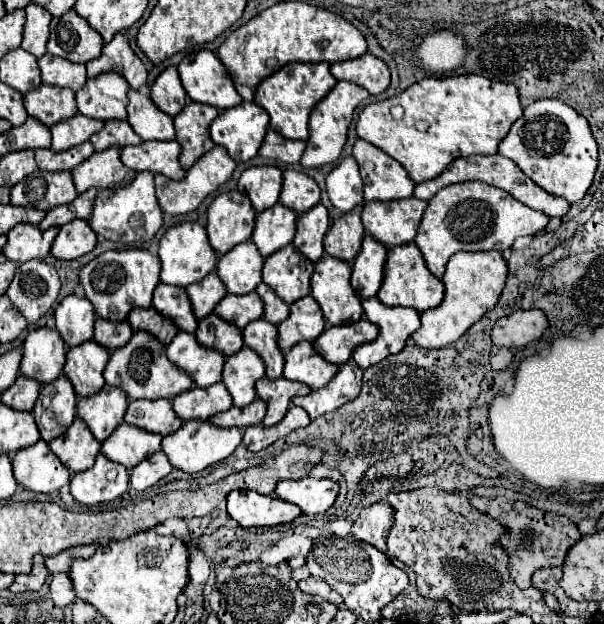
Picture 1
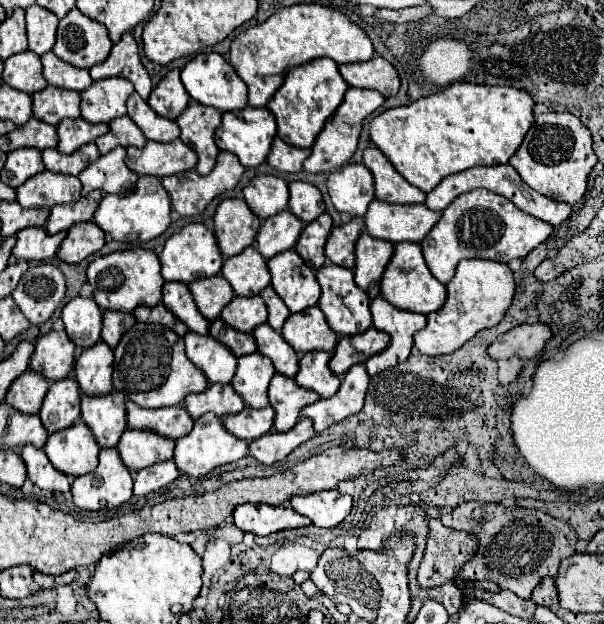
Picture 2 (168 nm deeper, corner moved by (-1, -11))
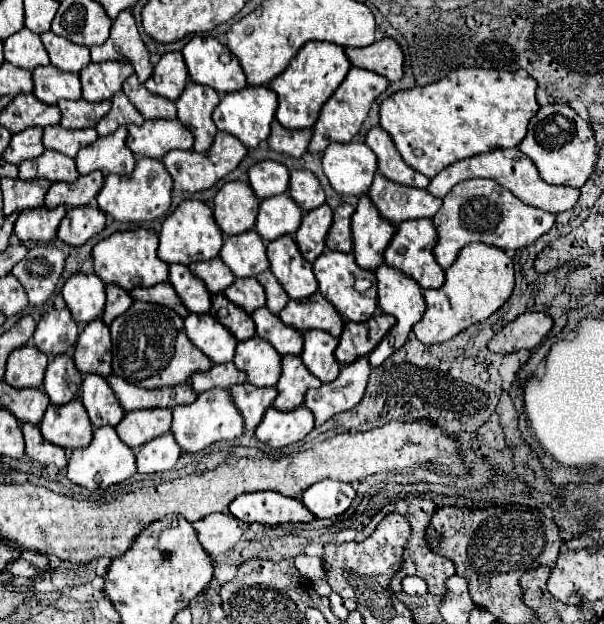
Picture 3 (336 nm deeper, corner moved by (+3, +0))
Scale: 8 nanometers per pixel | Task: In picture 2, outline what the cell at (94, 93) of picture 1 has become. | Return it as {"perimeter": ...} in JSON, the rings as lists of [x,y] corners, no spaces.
{"perimeter":[[[103,78],[93,82],[85,92],[81,92],[81,118],[91,124],[109,124],[113,118],[121,118],[127,114],[125,102],[133,92],[133,84],[125,78]]]}

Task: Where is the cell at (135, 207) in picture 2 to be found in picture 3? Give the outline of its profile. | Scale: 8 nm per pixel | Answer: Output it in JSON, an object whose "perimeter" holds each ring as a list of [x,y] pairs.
{"perimeter":[[[141,157],[135,163],[135,169],[131,175],[107,175],[103,189],[97,195],[97,207],[111,215],[115,221],[127,221],[127,223],[143,223],[157,219],[169,211],[171,205],[171,189],[173,179],[169,171],[165,169],[161,159],[149,159]]]}

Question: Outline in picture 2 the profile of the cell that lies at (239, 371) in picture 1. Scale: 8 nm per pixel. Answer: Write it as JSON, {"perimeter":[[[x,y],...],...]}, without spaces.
{"perimeter":[[[253,352],[237,360],[237,372],[231,380],[233,390],[243,398],[247,408],[267,406],[267,386],[275,376],[275,368],[267,356]]]}

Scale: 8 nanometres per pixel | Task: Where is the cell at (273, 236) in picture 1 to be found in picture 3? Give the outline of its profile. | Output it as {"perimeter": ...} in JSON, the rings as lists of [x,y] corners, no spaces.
{"perimeter":[[[281,193],[261,201],[255,231],[269,243],[281,235],[295,235],[301,225],[301,217],[301,207],[289,197],[289,193]]]}

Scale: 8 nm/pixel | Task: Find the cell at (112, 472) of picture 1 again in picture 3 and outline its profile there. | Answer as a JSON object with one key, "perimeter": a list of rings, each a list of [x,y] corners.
{"perimeter":[[[105,425],[93,431],[93,441],[87,447],[73,449],[69,463],[67,463],[67,477],[87,489],[97,489],[97,487],[109,487],[113,483],[121,483],[127,477],[131,477],[137,471],[135,463],[135,451],[125,445],[119,435],[115,433],[113,427]]]}

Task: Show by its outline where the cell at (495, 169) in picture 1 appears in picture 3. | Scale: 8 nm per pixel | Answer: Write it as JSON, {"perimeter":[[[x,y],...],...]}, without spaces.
{"perimeter":[[[517,147],[515,149],[495,149],[477,157],[469,157],[469,159],[461,159],[457,163],[453,163],[451,167],[445,167],[439,175],[435,175],[427,187],[427,191],[439,199],[443,199],[457,183],[465,181],[465,179],[473,179],[473,177],[487,177],[487,179],[495,179],[499,185],[503,185],[505,189],[513,191],[513,195],[517,195],[523,203],[531,205],[531,207],[541,207],[549,213],[563,213],[567,209],[571,209],[577,199],[579,199],[579,189],[575,187],[563,187],[563,185],[549,185],[539,177],[539,171],[535,167],[535,163],[523,155]]]}

